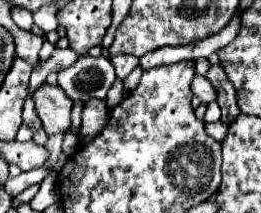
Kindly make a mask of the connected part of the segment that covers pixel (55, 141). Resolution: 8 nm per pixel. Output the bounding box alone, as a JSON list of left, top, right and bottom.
[45,133,65,167]

